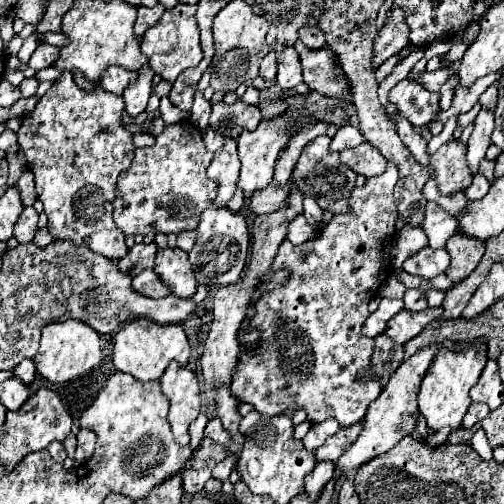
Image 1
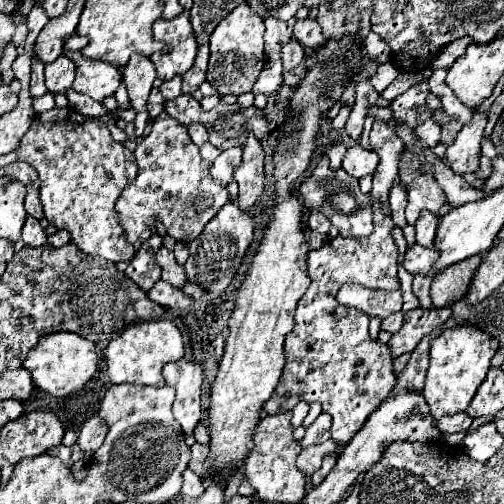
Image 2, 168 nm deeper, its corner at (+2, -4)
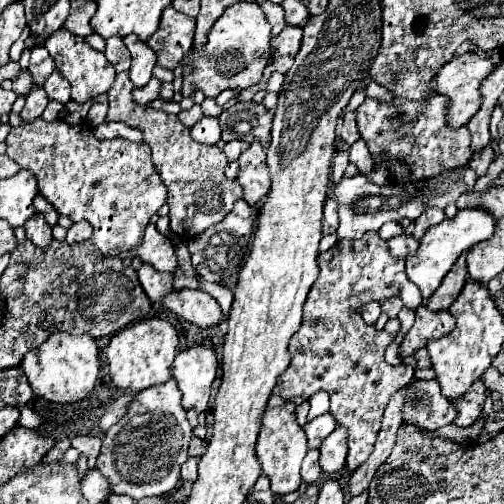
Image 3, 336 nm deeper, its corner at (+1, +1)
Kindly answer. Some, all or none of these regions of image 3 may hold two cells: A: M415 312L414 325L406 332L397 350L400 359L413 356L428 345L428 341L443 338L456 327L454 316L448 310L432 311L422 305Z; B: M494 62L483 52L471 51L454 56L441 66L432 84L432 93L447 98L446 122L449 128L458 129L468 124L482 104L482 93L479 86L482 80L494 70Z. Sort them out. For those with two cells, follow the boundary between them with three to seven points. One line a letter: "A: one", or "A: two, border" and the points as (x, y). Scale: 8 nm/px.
A: one
B: one

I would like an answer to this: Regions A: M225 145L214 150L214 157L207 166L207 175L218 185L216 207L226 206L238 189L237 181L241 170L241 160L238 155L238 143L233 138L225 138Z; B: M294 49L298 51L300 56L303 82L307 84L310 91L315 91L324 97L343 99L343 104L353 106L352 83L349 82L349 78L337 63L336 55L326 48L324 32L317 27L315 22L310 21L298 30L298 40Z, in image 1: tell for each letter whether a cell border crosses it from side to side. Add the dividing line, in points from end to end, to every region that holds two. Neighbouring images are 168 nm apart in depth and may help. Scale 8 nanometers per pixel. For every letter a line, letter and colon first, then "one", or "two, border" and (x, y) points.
A: one
B: two, border (298, 40), (309, 48), (325, 47)

